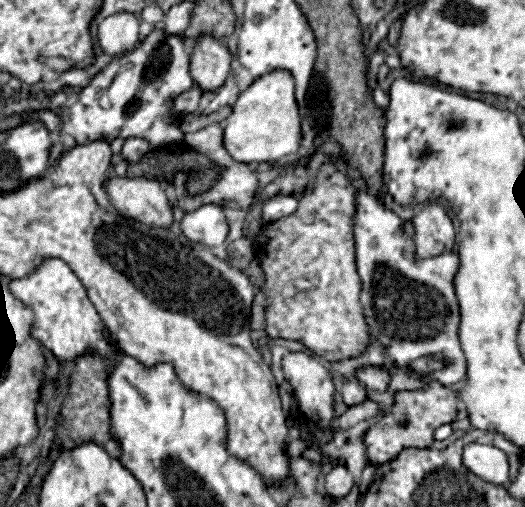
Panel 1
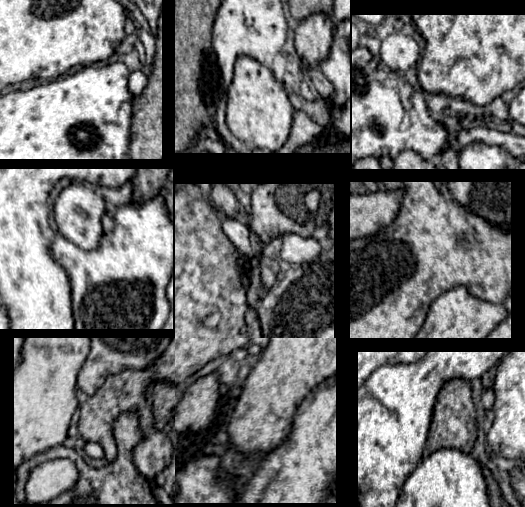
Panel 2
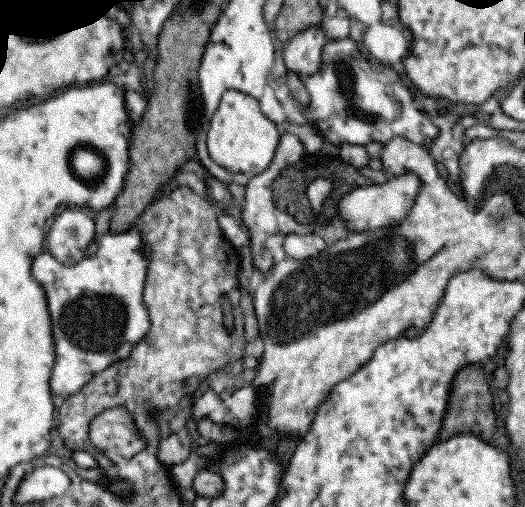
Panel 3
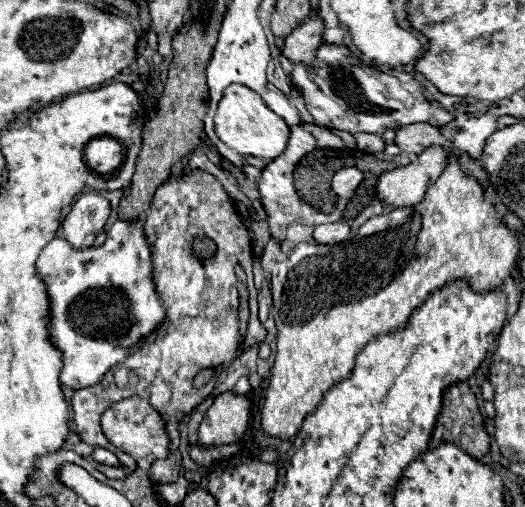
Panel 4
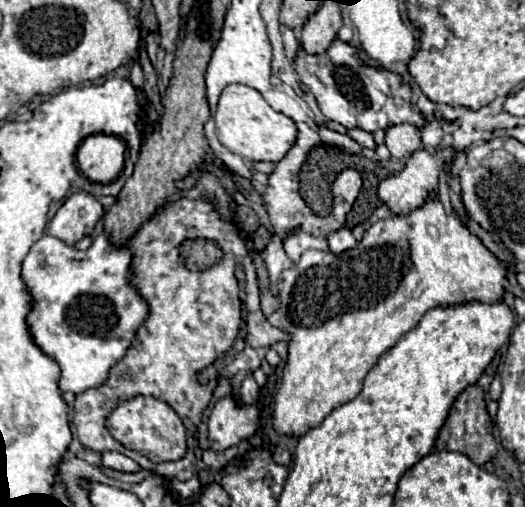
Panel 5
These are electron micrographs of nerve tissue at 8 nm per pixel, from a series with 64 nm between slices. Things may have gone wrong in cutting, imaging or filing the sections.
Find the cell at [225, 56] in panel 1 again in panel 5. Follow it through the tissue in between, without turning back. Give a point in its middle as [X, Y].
[319, 34]

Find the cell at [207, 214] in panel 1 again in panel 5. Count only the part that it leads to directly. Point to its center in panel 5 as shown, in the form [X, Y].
[342, 240]

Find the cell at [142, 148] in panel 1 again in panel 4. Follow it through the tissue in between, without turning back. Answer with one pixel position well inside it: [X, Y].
[370, 143]

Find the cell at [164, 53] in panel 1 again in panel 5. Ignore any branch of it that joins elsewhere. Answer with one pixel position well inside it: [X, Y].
[334, 81]

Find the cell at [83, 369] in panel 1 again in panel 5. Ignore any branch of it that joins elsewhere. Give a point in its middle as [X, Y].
[468, 429]

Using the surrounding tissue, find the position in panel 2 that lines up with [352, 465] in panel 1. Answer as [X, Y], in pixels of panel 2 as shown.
[174, 474]

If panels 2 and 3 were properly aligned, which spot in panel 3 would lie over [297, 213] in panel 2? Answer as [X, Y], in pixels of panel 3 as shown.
[298, 205]

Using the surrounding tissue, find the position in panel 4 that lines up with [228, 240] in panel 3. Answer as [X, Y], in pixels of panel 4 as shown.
[245, 215]

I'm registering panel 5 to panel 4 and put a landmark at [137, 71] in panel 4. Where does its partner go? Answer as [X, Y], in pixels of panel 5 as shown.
[137, 64]

